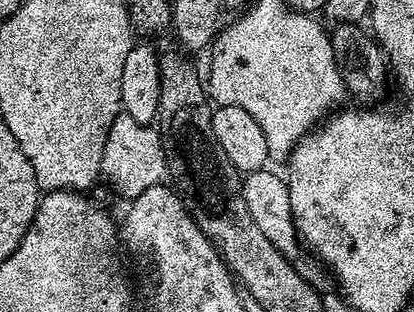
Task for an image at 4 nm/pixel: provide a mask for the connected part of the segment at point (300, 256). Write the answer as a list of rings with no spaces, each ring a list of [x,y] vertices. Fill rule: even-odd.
[[[270,167],[262,168],[256,172],[249,172],[243,176],[243,197],[245,206],[249,206],[249,214],[253,222],[257,222],[257,230],[273,242],[273,246],[286,258],[301,274],[301,278],[310,288],[320,294],[327,294],[333,288],[333,277],[326,264],[316,258],[305,247],[299,231],[295,228],[295,219],[291,217],[291,203],[289,202],[289,186],[282,175],[271,172]]]

